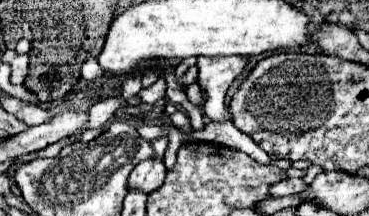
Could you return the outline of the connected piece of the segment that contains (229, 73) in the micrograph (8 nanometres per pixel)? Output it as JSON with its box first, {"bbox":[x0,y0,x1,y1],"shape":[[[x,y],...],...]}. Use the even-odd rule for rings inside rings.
{"bbox":[197,57,249,121],"shape":[[[199,57],[197,69],[199,77],[197,83],[201,91],[205,93],[203,113],[211,121],[227,121],[227,109],[225,109],[225,93],[235,81],[237,75],[245,69],[249,59],[245,57]]]}

